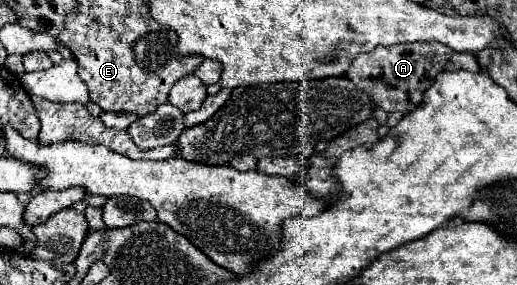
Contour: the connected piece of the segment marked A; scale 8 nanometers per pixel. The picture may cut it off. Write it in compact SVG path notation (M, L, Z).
M416 41L392 47L380 45L372 53L358 55L348 69L346 79L350 79L356 85L356 89L368 93L368 97L374 101L376 107L388 113L390 111L408 113L422 101L422 93L430 87L430 83L436 79L440 71L456 71L456 69L478 71L480 65L472 53L450 51L446 45L438 41Z

